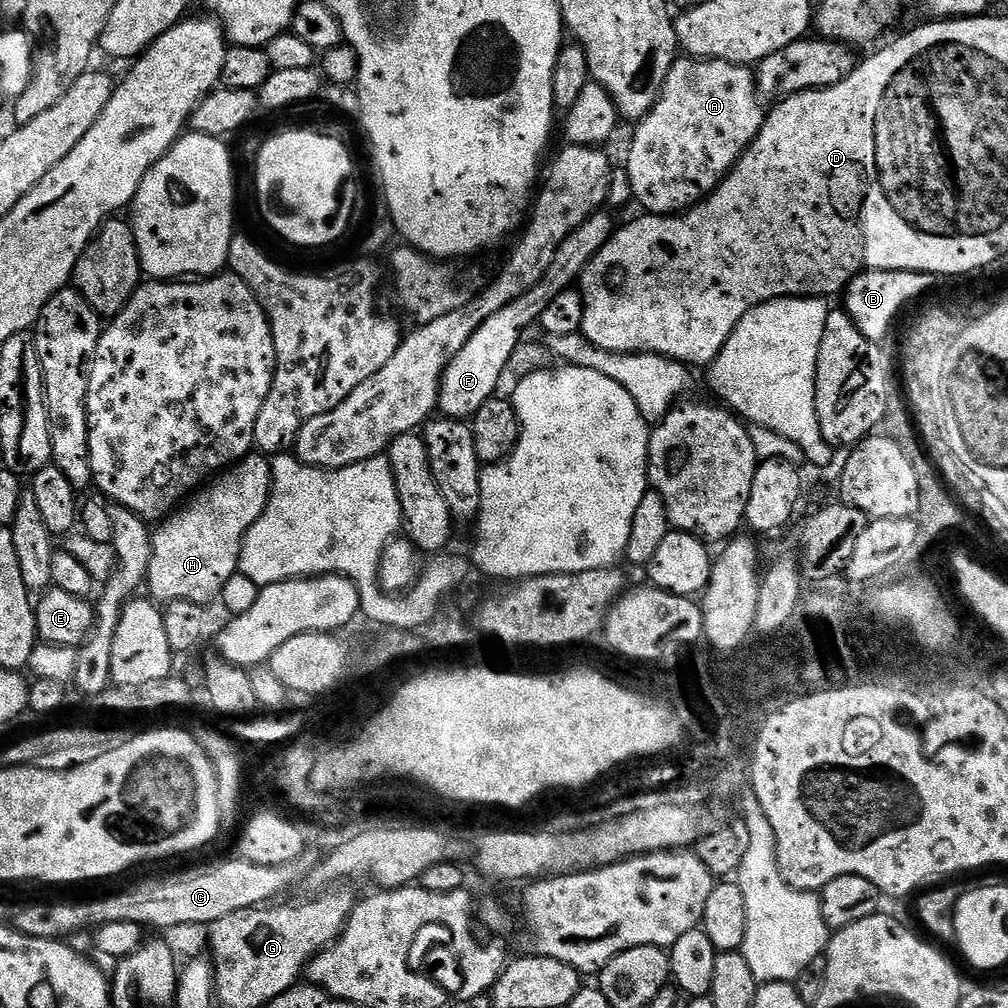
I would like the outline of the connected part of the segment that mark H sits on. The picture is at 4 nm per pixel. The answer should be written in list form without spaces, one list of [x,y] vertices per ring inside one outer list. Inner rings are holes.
[[[249,454],[231,465],[230,470],[217,475],[207,486],[201,487],[187,503],[177,507],[167,518],[159,521],[152,534],[152,557],[146,581],[147,591],[152,591],[151,599],[156,602],[185,600],[211,605],[211,600],[215,601],[219,597],[222,586],[226,586],[226,582],[230,582],[232,575],[238,571],[244,535],[266,510],[271,490],[272,465],[269,457],[264,454]]]

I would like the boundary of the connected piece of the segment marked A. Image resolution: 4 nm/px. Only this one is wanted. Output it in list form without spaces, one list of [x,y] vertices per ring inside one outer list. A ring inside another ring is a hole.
[[[677,58],[674,66],[670,66],[670,74],[666,74],[666,82],[662,86],[660,97],[656,100],[656,105],[645,114],[643,120],[635,125],[636,133],[633,134],[632,141],[628,144],[628,165],[626,165],[626,171],[628,181],[632,187],[632,200],[635,203],[640,203],[644,207],[643,211],[645,213],[654,216],[683,214],[693,204],[698,204],[701,200],[707,200],[708,195],[727,178],[729,170],[740,161],[742,154],[754,142],[754,138],[758,138],[765,119],[766,104],[760,93],[756,90],[756,73],[749,65],[735,64],[734,62],[726,62],[725,60]]]

